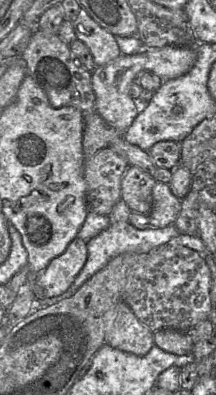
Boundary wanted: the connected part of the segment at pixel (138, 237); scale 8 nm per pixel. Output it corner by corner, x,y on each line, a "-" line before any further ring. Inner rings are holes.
129,222
111,224
107,229
99,233
96,237
92,238
87,243
87,260
75,278
73,284
70,288
61,296
61,299
65,299
74,295
78,289
90,280
95,274
100,272
106,267
106,265
115,257
124,254
124,253
143,253
147,254
152,250
167,244
171,239
178,237
180,232
174,225
158,229
158,228
149,228
149,229
137,229

